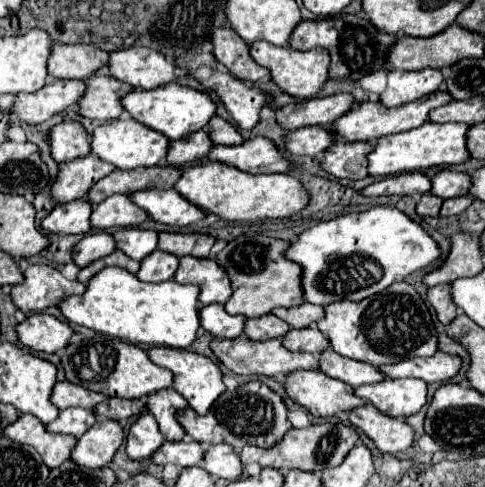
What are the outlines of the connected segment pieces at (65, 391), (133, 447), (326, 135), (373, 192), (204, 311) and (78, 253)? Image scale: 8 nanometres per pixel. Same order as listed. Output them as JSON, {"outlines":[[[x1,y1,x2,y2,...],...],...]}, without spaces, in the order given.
{"outlines":[[[57,382,51,396,53,404,57,408,69,408,69,406,83,406,83,408,95,408,99,402,105,402,107,396,97,392,87,392,87,388,79,388,71,382]],[[145,412,131,426,127,436,127,454,133,460,149,460,155,450,159,450,165,442,165,436,159,434,159,424,155,418]],[[305,126,287,134,285,144,291,154,299,156,319,156,323,154,333,142,335,134,323,126]],[[403,172,399,176,387,176,381,178,377,182,373,182,371,186,363,188,361,192,365,196,391,196,391,194,425,194,431,190,431,180,423,174,423,172]],[[209,304,203,306,199,312,201,326,211,332,213,336,221,338,237,338,243,334,243,322,247,320,245,316,231,316,225,312,223,304]],[[107,232,87,234,75,248,73,248,73,260,79,268,91,264,93,260,99,260,103,256,109,256,115,252,115,238]]]}

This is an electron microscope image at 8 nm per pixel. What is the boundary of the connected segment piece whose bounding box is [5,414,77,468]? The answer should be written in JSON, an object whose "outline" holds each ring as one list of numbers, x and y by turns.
{"outline":[[21,414,17,422,5,428,5,436,9,436,11,440,19,444,33,446,43,456,43,462,49,468,55,468,61,462,69,460,75,440,77,440,75,436,47,432,47,426,43,426,43,422,39,422,31,414]]}

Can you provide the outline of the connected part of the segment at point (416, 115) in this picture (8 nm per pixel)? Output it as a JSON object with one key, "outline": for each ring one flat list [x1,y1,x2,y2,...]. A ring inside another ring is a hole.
{"outline":[[437,90,431,96,423,96,419,100,413,100,411,104,403,104,403,106,397,106,397,108,387,108,381,102,361,102,357,106,353,106,347,114,343,114,339,120,335,120,331,130,337,136,343,136,349,142,357,142,357,140,375,142,375,140,379,140,381,136,387,136,387,134,397,134,397,132,405,132,405,130,411,130,411,128,419,128,421,124,425,124,429,120,431,110,435,110,443,104,449,104,449,102,453,102,453,96,447,90,443,90,443,92]]}

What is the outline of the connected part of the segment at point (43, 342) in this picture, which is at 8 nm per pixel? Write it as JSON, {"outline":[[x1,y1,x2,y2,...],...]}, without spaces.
{"outline":[[31,314,17,326,17,336,33,350,57,352,69,344,73,328,51,314]]}

